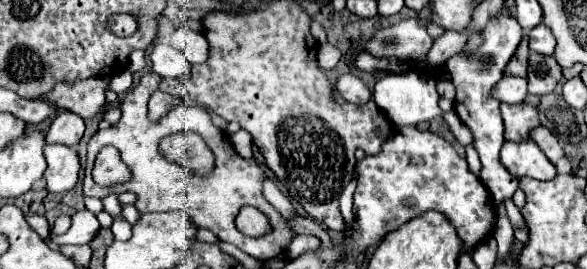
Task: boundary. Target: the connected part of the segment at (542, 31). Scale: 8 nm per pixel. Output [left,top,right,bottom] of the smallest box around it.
[528,23,556,55]

